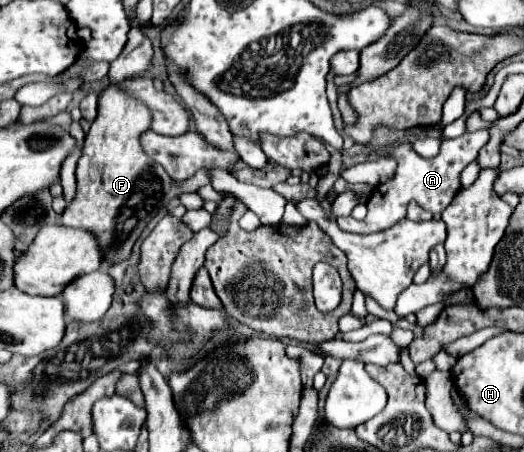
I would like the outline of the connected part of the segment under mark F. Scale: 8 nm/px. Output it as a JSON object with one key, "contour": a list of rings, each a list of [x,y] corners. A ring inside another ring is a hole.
{"contour":[[[137,16],[131,20],[129,40],[125,44],[125,50],[117,60],[109,66],[109,86],[101,92],[99,98],[99,114],[95,122],[91,124],[89,134],[85,136],[83,144],[83,156],[77,162],[77,192],[75,198],[67,204],[63,210],[59,222],[69,228],[81,228],[91,232],[97,238],[101,256],[103,256],[103,270],[111,264],[123,262],[129,258],[133,244],[141,236],[143,228],[151,220],[153,212],[157,212],[159,206],[165,206],[167,200],[177,198],[181,192],[195,192],[197,188],[209,184],[207,172],[199,170],[189,180],[177,182],[169,178],[169,174],[163,170],[163,166],[155,164],[139,144],[139,138],[145,130],[149,130],[151,114],[149,110],[129,98],[127,94],[119,92],[115,88],[115,82],[121,82],[125,78],[143,74],[151,68],[151,56],[153,48],[149,38],[139,28]],[[107,232],[107,236],[105,236]]]}

